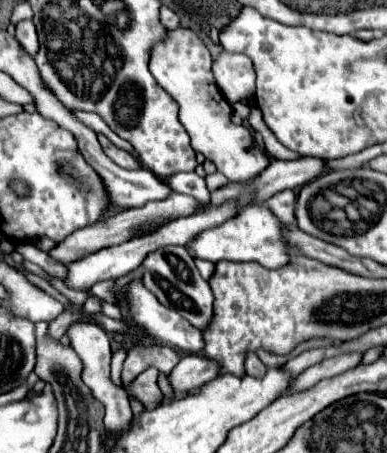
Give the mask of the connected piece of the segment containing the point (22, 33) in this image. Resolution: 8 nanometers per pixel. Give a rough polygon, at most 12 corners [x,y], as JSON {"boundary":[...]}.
{"boundary":[[32,20],[16,24],[16,40],[30,56],[38,52],[38,36]]}

